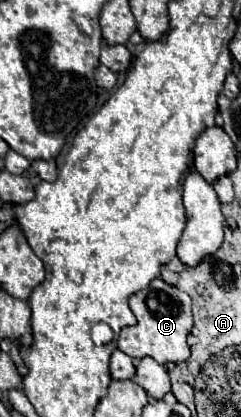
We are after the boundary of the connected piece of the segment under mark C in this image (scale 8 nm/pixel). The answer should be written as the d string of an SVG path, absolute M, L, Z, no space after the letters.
M153 279L145 289L137 291L129 299L129 307L133 315L137 317L135 327L125 327L119 333L119 349L133 357L153 357L159 365L165 363L183 363L189 359L189 345L187 345L187 335L193 327L193 317L191 317L191 299L187 293L179 291L173 285L167 285L163 279Z

